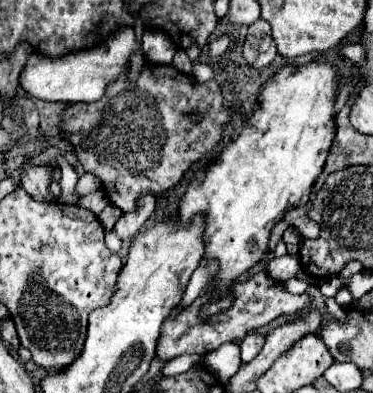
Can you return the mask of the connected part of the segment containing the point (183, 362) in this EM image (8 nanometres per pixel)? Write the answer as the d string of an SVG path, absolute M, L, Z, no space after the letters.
M177 356L173 358L171 362L167 362L167 366L163 368L163 374L165 376L175 376L175 374L181 374L181 372L187 372L189 368L193 366L199 366L201 364L201 356Z

